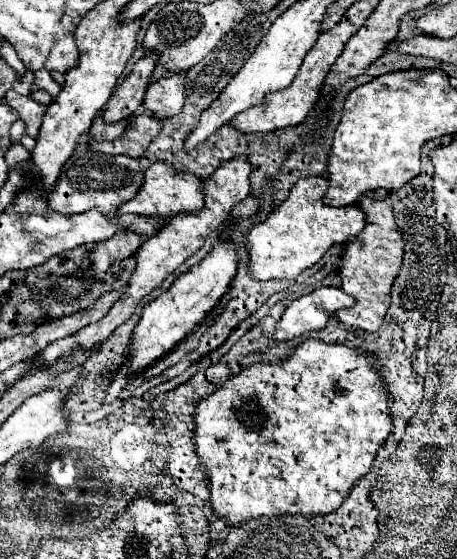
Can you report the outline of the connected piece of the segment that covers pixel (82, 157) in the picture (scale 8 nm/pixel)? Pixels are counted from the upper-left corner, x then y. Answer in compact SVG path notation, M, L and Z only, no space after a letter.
M77 144L73 156L65 162L59 180L49 196L49 208L61 214L81 214L97 208L103 214L113 214L121 204L133 200L143 184L143 170L137 158L129 156L109 156L103 152L93 152L85 144Z

